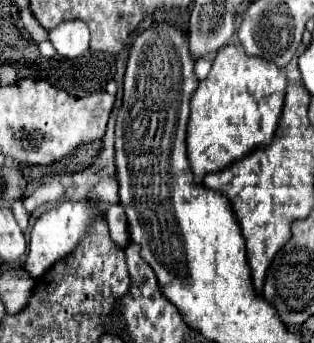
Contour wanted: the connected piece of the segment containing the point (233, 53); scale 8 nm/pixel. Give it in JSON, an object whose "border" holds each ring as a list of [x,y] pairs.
{"border":[[[225,45],[217,53],[207,79],[199,83],[191,99],[187,157],[197,183],[207,173],[229,167],[249,151],[269,143],[283,109],[285,85],[287,77],[275,63],[247,55],[241,45]]]}

